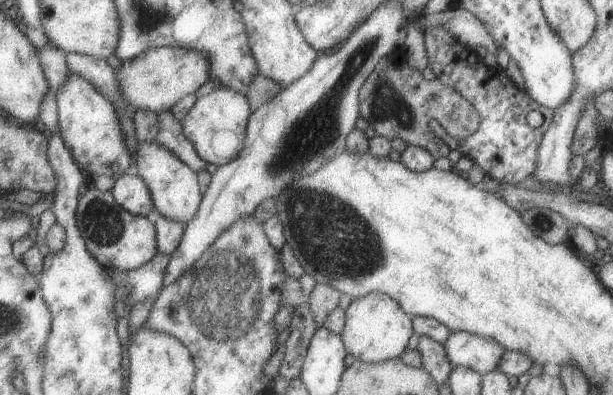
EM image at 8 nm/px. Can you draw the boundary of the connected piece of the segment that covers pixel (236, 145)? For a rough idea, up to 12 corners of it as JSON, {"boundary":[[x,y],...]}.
{"boundary":[[219,87],[182,125],[209,164],[239,159],[254,109]]}

